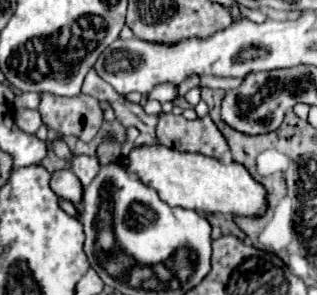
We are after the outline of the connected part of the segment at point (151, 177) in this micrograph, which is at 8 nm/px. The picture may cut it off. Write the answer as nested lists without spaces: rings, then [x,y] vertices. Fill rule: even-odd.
[[[160,145],[134,147],[124,159],[128,173],[140,177],[146,187],[152,187],[162,201],[184,209],[204,213],[224,213],[234,217],[260,217],[268,207],[268,191],[258,183],[244,165],[220,163],[218,159],[198,153],[182,153]]]

